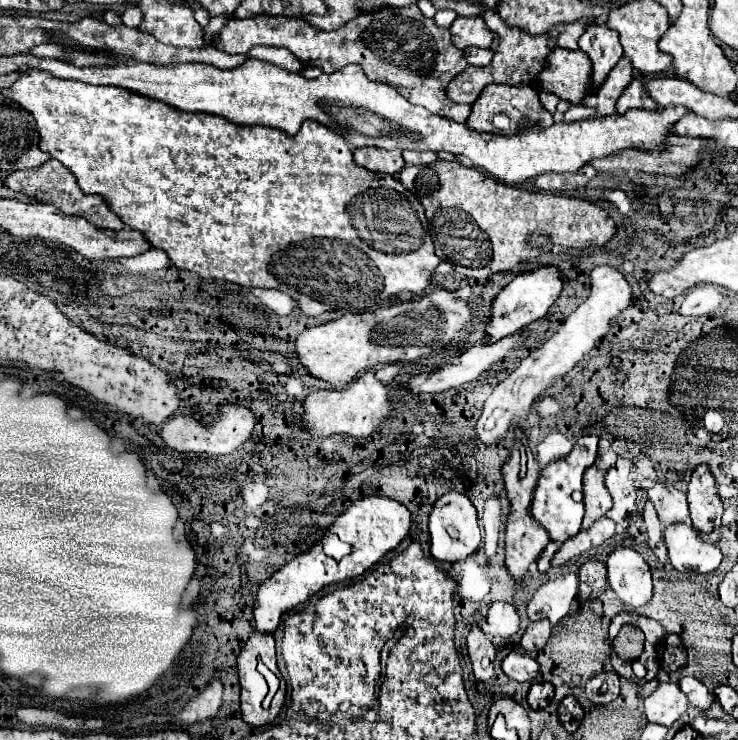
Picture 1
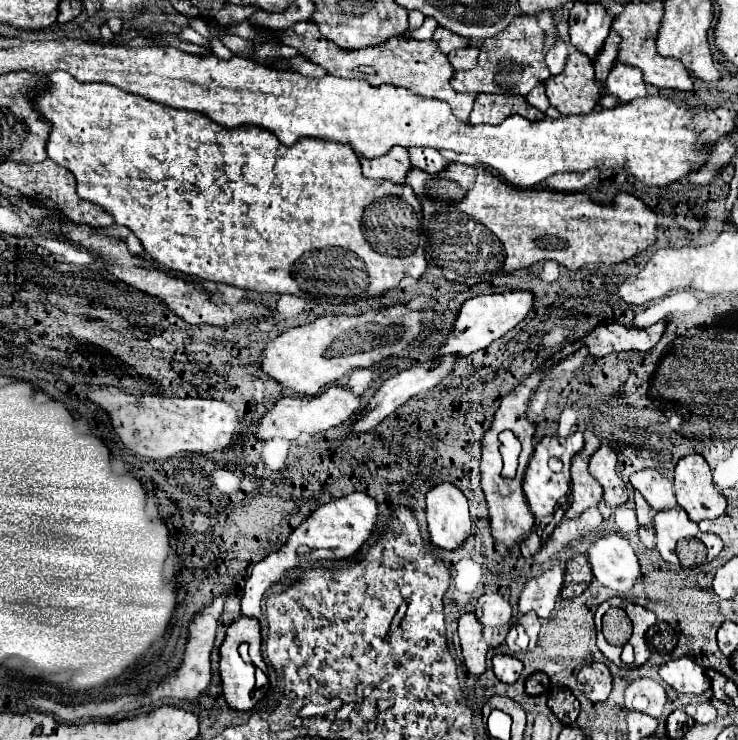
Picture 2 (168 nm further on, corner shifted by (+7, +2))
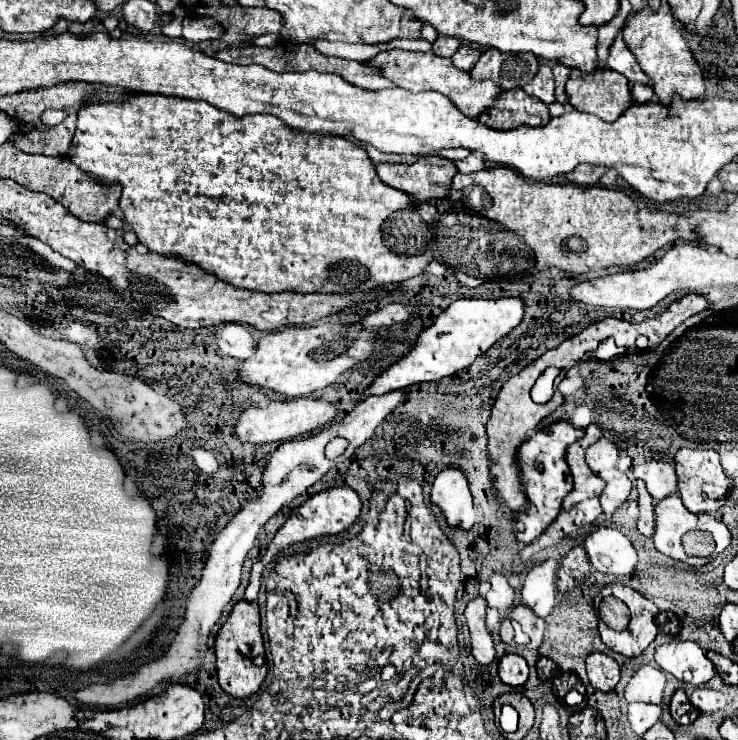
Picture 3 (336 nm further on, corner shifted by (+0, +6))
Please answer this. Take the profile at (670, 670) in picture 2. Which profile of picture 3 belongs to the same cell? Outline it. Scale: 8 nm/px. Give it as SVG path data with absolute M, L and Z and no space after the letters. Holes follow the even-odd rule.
M695 642L663 644L655 650L655 662L661 670L691 686L703 686L717 674L715 666L711 666L709 658Z

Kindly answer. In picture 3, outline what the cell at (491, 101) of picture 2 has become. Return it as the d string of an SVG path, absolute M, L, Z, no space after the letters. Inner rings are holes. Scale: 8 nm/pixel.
M509 90L495 98L495 104L479 116L479 122L491 128L515 128L521 124L543 126L549 118L547 106L539 98L533 98L523 90Z

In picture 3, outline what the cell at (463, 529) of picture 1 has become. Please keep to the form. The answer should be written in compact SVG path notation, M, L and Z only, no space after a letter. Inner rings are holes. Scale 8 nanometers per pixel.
M445 468L437 474L431 490L431 502L441 508L449 528L471 530L475 524L475 510L467 478L457 468Z

